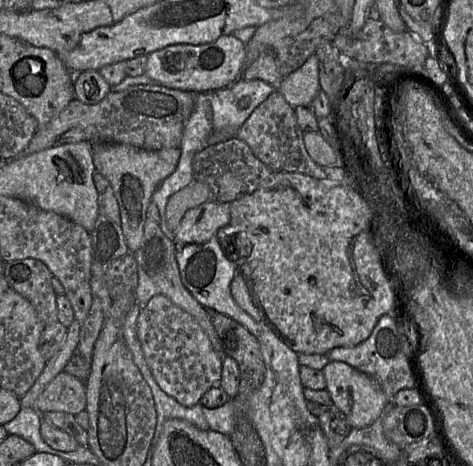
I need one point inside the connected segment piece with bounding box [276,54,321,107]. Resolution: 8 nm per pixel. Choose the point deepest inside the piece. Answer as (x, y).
(299, 88)

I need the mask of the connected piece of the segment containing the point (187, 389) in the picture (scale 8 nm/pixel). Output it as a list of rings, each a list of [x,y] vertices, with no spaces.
[[[162,293],[153,296],[140,310],[137,334],[156,382],[181,405],[192,407],[211,387],[219,386],[222,358],[195,319]]]

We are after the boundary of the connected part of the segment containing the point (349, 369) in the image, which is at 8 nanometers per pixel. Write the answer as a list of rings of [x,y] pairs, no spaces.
[[[329,361],[322,371],[326,380],[326,390],[330,394],[332,403],[345,414],[352,428],[365,428],[371,425],[388,403],[381,385],[375,378],[345,362]]]

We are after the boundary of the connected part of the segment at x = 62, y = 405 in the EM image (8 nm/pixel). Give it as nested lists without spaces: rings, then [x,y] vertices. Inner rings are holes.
[[[61,372],[37,398],[33,409],[40,414],[65,412],[77,415],[86,409],[85,381]]]

